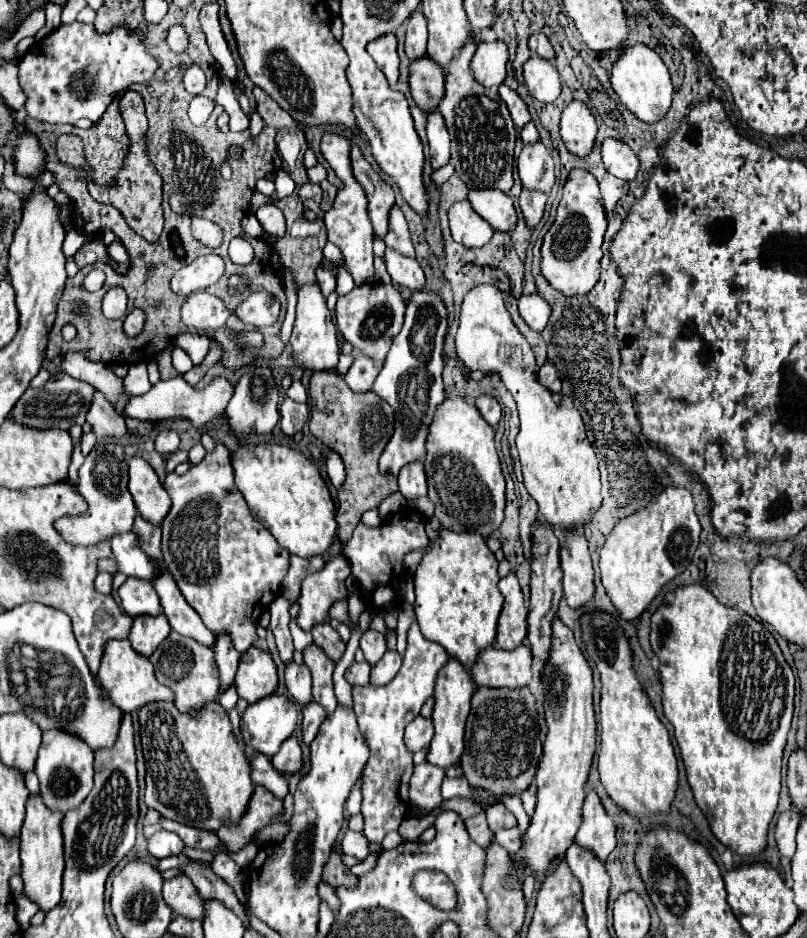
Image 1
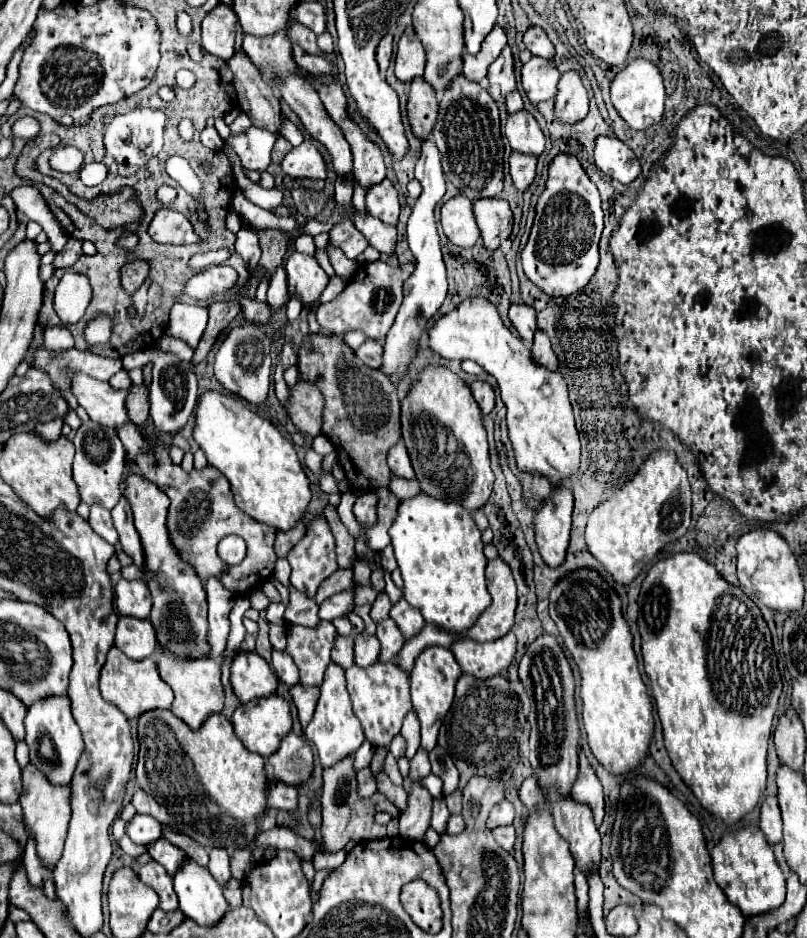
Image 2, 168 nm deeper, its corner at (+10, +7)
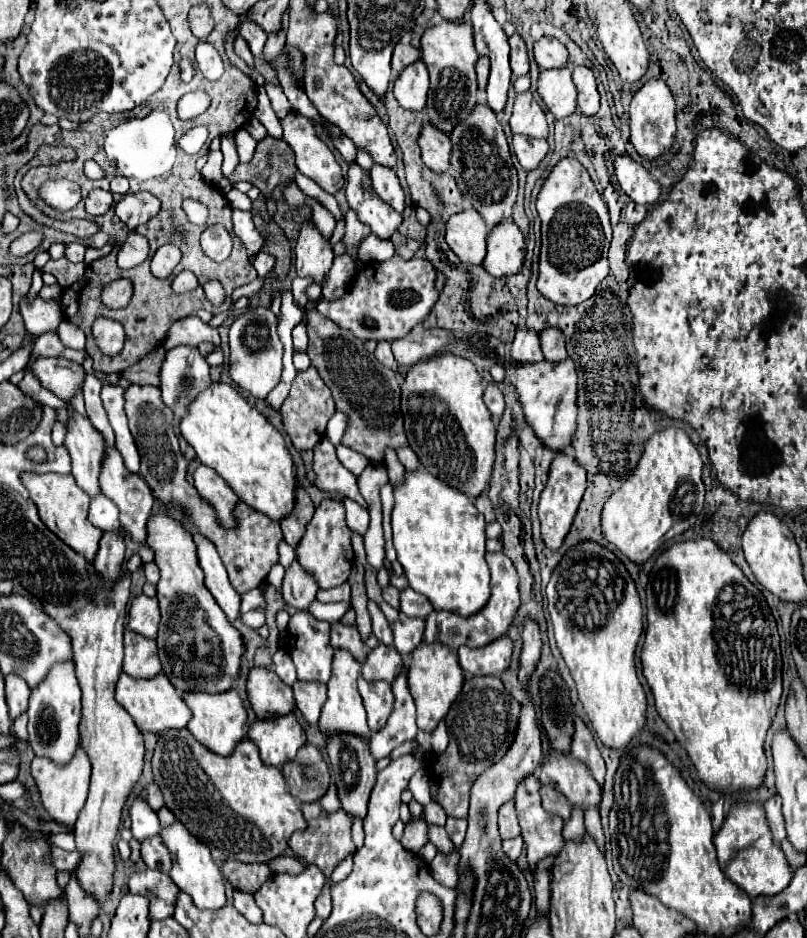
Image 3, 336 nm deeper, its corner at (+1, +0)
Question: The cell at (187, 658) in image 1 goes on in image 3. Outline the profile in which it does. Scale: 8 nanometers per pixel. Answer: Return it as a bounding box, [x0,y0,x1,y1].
[183,689,247,757]

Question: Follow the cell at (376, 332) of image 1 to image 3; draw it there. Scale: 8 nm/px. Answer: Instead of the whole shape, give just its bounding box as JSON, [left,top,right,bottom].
[317,255,439,341]

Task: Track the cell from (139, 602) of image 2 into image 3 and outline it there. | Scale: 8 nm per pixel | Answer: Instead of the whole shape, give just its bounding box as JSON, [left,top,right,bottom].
[129,595,159,639]

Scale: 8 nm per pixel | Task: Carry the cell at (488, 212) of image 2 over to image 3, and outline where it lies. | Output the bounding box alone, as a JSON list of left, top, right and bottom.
[483,221,525,277]

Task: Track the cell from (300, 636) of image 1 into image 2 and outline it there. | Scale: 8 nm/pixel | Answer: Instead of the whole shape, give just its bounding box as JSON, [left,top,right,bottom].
[268,602,288,628]

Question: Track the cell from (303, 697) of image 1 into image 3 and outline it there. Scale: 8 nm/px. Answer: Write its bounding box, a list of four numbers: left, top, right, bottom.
[273,649,297,685]

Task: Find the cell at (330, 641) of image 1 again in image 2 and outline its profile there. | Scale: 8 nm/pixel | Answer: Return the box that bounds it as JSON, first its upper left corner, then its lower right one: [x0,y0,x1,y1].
[286,588,320,628]

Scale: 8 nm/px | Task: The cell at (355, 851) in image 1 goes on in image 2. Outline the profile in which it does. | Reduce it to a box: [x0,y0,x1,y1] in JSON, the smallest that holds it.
[312,849,347,871]

